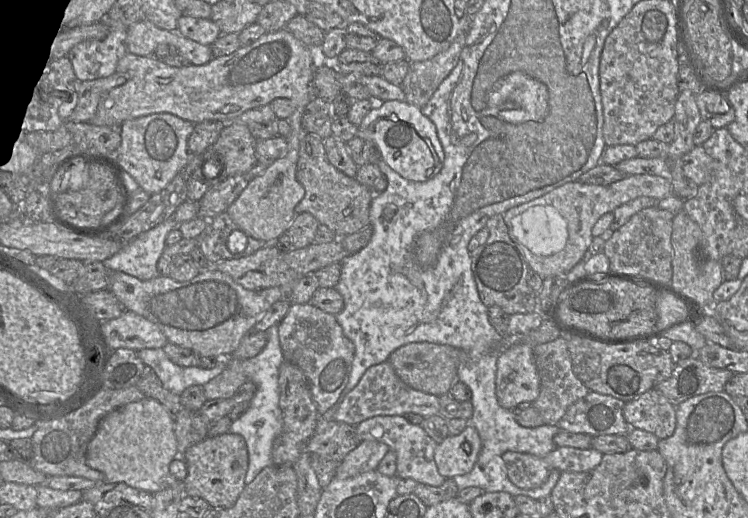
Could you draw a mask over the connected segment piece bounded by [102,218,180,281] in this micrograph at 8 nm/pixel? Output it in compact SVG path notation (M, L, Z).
M169 218L154 228L141 233L113 256L102 263L108 272L124 272L146 281L159 276L157 262L166 248L166 237L180 223Z

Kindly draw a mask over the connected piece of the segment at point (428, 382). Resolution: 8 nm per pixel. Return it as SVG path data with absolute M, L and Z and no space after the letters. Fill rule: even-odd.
M413 342L397 348L387 361L406 385L427 394L441 396L448 393L454 382L458 380L458 366L465 360L467 353L461 349L430 342Z

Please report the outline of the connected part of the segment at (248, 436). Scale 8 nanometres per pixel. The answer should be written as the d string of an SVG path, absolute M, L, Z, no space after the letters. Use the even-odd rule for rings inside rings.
M278 325L267 331L267 343L254 358L241 362L247 379L255 383L257 390L248 405L246 413L232 423L228 433L241 435L247 444L249 465L245 477L246 485L252 482L264 468L272 465L272 449L275 439L283 430L283 415L279 407L279 369L284 356L279 341Z

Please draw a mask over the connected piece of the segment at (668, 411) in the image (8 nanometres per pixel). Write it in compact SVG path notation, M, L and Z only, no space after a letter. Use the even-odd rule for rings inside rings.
M656 388L626 402L623 416L631 428L650 432L660 440L671 437L677 424L676 406Z

